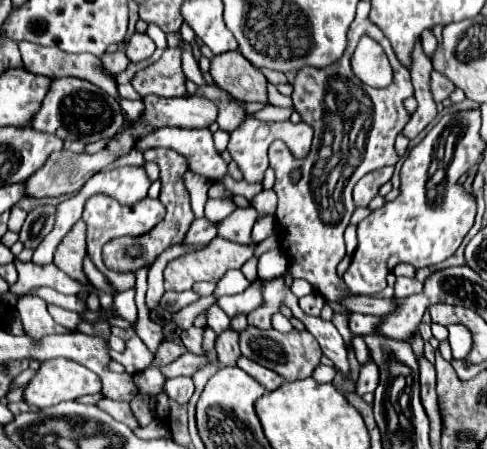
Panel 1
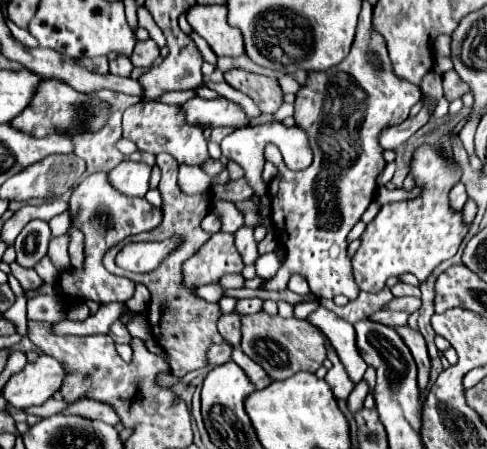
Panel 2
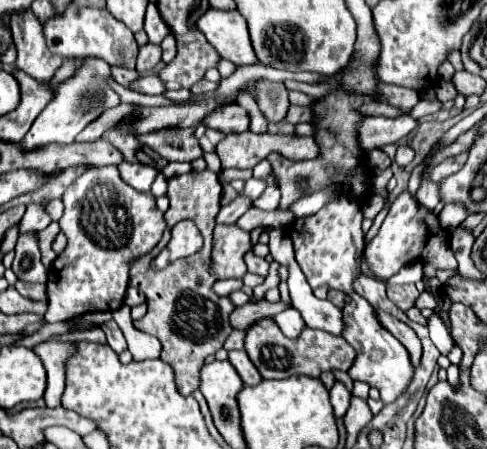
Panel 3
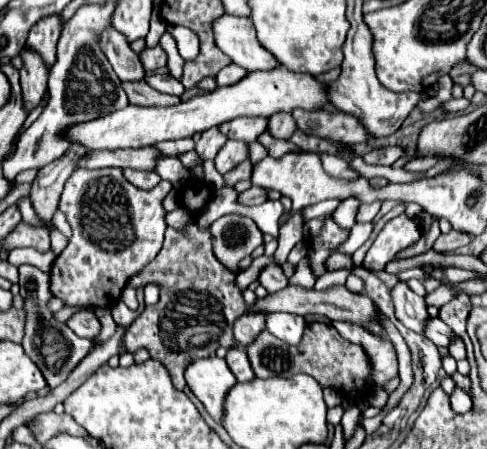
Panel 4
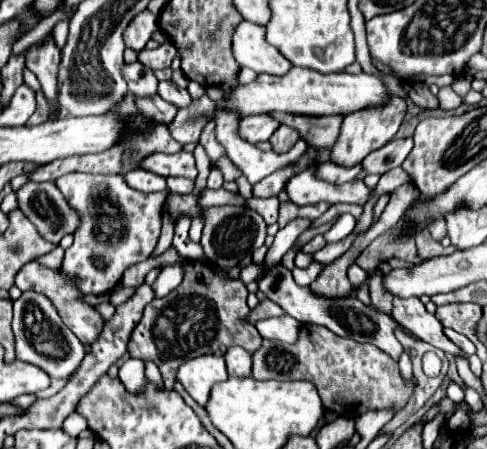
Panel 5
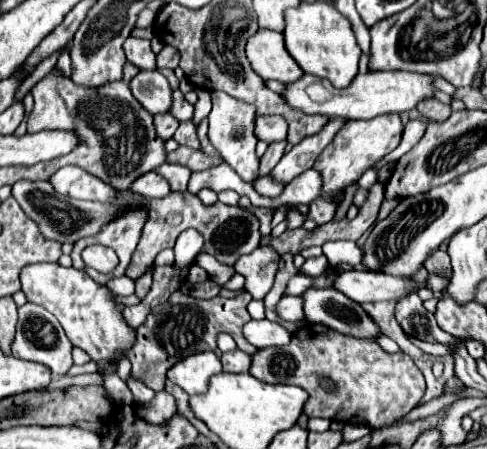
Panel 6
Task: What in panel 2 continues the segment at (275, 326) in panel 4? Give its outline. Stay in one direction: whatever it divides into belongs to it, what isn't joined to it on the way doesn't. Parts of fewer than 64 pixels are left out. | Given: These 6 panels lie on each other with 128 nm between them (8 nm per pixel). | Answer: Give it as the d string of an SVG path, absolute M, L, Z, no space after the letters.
M302 302L298 306L294 306L294 318L304 320L310 312L314 312L318 308L318 302Z

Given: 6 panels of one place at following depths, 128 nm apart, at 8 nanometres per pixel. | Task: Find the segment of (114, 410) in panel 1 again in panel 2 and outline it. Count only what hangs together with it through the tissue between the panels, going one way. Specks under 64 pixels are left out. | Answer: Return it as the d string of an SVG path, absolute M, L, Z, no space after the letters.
M78 400L70 406L66 406L62 410L62 414L74 414L74 416L86 416L88 420L102 420L106 424L118 424L118 416L114 414L114 410L108 404L102 402L94 402L94 400Z

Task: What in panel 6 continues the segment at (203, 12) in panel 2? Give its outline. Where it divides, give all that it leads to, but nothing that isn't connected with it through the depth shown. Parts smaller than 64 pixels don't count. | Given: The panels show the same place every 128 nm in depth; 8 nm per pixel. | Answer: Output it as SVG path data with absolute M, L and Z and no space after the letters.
M260 28L248 38L246 56L252 68L264 76L264 80L292 84L292 80L300 80L300 76L304 76L298 64L288 56L288 50L284 48L284 36L280 32Z

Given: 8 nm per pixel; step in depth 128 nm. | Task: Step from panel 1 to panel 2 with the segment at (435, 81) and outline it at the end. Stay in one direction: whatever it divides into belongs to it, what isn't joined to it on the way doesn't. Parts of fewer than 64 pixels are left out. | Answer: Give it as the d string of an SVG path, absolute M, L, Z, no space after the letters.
M446 72L444 74L444 98L446 100L456 100L456 98L462 98L466 92L470 92L468 84L464 84L460 80L460 76L456 76L456 72Z

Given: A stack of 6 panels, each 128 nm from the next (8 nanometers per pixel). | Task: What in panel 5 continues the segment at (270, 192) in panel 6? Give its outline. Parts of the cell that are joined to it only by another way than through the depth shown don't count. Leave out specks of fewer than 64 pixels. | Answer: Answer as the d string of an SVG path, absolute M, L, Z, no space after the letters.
M254 196L248 200L248 206L250 206L250 210L256 210L258 214L262 214L266 224L274 224L278 220L278 208L280 208L278 196L270 196L270 198L256 198Z

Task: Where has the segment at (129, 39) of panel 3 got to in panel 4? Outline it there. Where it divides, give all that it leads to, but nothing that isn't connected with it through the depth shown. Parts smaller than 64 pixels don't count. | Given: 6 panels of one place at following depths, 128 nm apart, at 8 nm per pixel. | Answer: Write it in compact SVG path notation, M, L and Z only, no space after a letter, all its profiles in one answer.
M108 28L102 38L102 50L104 54L108 56L114 72L118 74L118 78L122 82L138 82L138 80L144 80L146 76L146 70L142 68L142 62L138 58L136 52L132 52L132 48L128 46L126 38L116 32L114 28Z

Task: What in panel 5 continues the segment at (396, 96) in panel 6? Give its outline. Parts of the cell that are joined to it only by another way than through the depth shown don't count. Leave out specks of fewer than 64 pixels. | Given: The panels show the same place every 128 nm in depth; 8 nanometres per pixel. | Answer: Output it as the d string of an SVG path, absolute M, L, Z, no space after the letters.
M292 68L284 76L260 74L256 82L244 84L230 90L230 100L226 102L228 110L236 110L242 116L250 114L268 114L268 112L292 112L304 116L328 116L340 114L346 116L356 110L384 106L388 102L390 90L384 86L382 78L376 74L320 74L308 68Z

